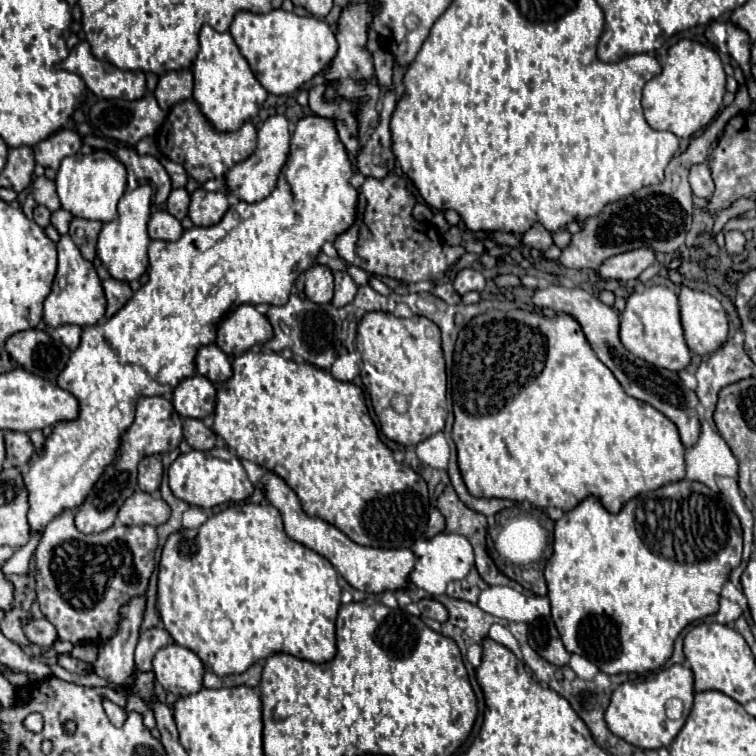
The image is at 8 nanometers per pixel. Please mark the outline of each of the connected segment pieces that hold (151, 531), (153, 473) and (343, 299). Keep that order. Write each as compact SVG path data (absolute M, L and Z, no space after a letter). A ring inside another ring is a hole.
M64 510L44 530L34 552L36 598L42 614L56 626L58 640L72 644L102 644L116 632L118 608L124 600L146 592L154 570L158 536L154 526L124 526L116 522L100 534L82 534L74 526L74 510Z
M146 456L138 466L138 486L144 492L156 492L162 480L162 462L158 456Z
M334 272L334 282L336 282L336 288L334 288L332 304L336 308L342 308L354 300L358 286L354 284L354 280L350 278L348 272Z

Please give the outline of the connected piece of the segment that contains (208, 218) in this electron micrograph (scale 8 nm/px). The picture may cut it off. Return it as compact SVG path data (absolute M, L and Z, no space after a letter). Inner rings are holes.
M198 188L192 194L188 216L194 222L194 226L212 226L212 224L220 222L220 218L226 214L228 206L230 206L230 200L226 204L226 194L206 192L204 188Z

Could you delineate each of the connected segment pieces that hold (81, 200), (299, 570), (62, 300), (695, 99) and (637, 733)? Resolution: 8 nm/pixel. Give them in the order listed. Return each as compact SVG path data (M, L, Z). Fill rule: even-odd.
M94 150L94 152L92 154L78 152L74 156L66 156L58 168L56 188L62 208L72 212L76 218L110 222L118 216L116 204L126 190L126 168L106 150Z
M242 502L242 504L232 504L226 510L210 516L198 530L178 530L172 536L168 536L160 566L158 566L158 612L164 622L164 628L170 632L172 640L200 656L200 660L206 666L206 672L212 672L216 676L228 676L228 674L242 674L246 672L254 662L268 658L270 654L276 652L286 652L302 660L310 662L328 662L336 654L336 636L334 636L334 622L336 614L340 608L340 586L338 586L338 572L334 566L320 556L318 552L290 540L284 532L282 526L282 516L280 512L270 506L270 504L252 504L252 502Z
M68 234L60 236L60 240L56 242L56 250L58 250L58 272L54 278L52 292L43 303L44 322L52 328L64 324L78 324L78 326L98 324L106 312L106 296L94 264L82 258L78 246L72 242Z
M680 40L670 46L664 58L657 58L662 72L646 82L642 92L642 108L646 122L654 130L670 130L678 138L690 138L708 126L722 106L726 92L726 74L718 52L696 40Z
M672 664L668 668L662 668L654 674L648 674L646 678L628 680L620 684L610 698L610 704L606 708L606 724L612 734L620 736L632 746L638 746L642 750L658 750L668 746L680 728L684 726L690 708L694 702L694 676L692 670L682 664ZM670 698L680 698L684 702L684 714L680 720L668 720L664 704Z

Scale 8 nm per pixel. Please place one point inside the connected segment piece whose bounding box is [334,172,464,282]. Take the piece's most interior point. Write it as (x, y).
(388, 245)

